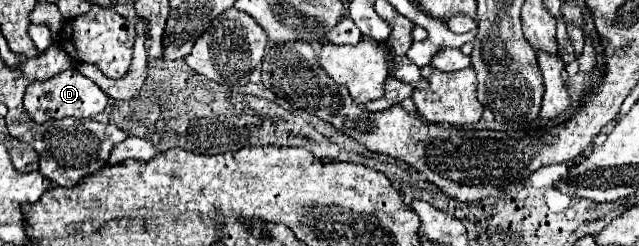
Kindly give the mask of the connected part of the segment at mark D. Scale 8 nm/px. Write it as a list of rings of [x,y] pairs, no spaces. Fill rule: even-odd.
[[[65,70],[65,72],[57,74],[55,78],[47,80],[47,82],[33,82],[25,90],[23,104],[25,104],[25,110],[29,112],[29,116],[35,122],[45,122],[49,118],[65,118],[65,116],[93,118],[95,114],[105,110],[107,100],[109,98],[105,96],[105,92],[93,80],[85,78],[77,70]]]

